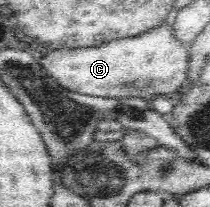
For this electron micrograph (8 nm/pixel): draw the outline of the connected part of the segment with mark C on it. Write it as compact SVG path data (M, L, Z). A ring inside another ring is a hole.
M168 19L161 26L129 40L121 38L101 46L53 50L45 58L40 56L39 63L42 70L69 92L92 97L143 99L152 106L153 100L169 97L179 90L181 84L185 82L189 68L189 47L175 38L172 24L172 20Z

